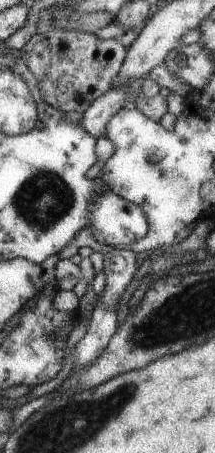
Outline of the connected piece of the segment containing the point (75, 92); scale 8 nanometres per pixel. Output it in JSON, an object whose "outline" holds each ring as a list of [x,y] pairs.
{"outline":[[[49,29],[32,35],[21,48],[21,58],[37,79],[44,101],[61,112],[84,113],[95,99],[111,89],[127,54],[121,39],[101,38],[98,33]]]}

